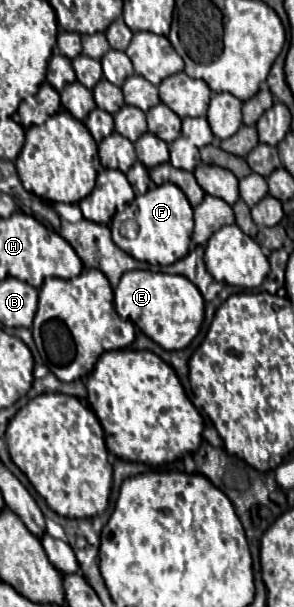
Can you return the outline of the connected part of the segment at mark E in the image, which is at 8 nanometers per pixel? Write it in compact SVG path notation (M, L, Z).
M127 271L115 289L115 311L137 325L147 337L167 351L185 349L199 333L205 317L205 301L199 289L181 275Z

